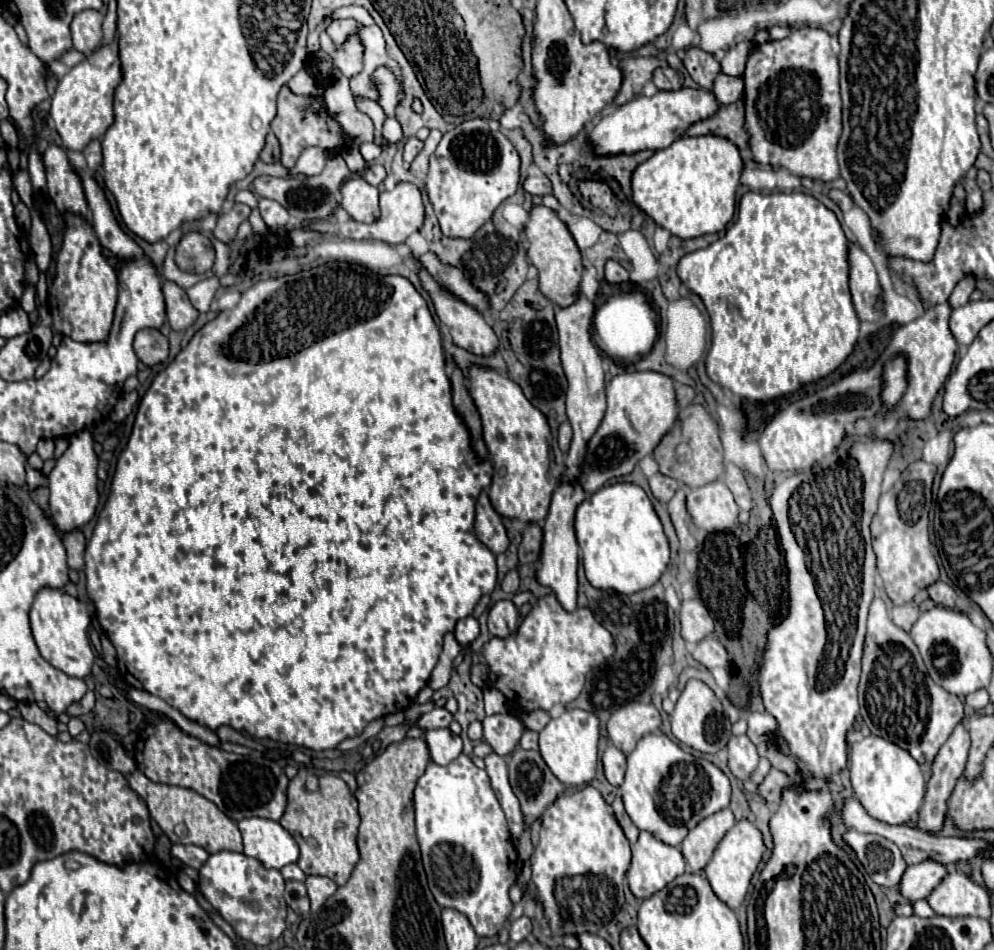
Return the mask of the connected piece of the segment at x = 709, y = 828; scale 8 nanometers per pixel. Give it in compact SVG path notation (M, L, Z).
M724 808L708 818L704 818L694 830L688 832L684 838L680 852L686 860L686 864L692 870L702 870L708 860L712 858L712 852L716 844L724 838L724 834L736 824L736 818L730 808Z

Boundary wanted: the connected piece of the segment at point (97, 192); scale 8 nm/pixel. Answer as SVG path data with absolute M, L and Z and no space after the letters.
M80 174L80 178L82 178L88 206L92 210L92 226L94 226L96 236L102 242L102 246L110 252L142 252L142 248L138 248L136 242L130 236L126 236L122 232L122 228L118 226L116 218L110 212L106 198L104 198L102 190L98 188L98 184L94 182L94 178L84 176L84 174Z

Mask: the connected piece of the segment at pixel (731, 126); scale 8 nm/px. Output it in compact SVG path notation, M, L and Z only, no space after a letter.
M738 100L734 104L722 106L714 116L706 120L698 120L688 126L684 136L722 136L736 144L740 150L748 148L748 134L744 130L744 102Z

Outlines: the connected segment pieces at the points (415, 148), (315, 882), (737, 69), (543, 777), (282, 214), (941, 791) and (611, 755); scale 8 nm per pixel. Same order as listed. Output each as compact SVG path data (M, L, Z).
M408 138L406 144L404 144L404 162L406 166L418 156L418 152L424 148L424 144L418 140L418 138Z
M308 876L306 878L306 888L308 888L308 896L312 902L312 912L316 912L328 896L332 896L336 892L336 882L324 876Z
M744 40L744 42L736 44L734 48L730 48L728 54L720 60L720 72L726 74L726 76L738 76L740 78L740 74L744 72L746 56L748 56L748 52L750 52L752 46L754 46L752 42Z
M516 748L514 754L508 760L508 772L510 772L510 786L514 790L514 794L520 800L520 808L522 808L522 820L526 824L526 830L520 834L518 838L518 852L520 856L530 856L530 826L532 822L536 822L542 812L564 792L564 786L560 784L560 780L548 770L546 762L542 760L542 756L536 750L522 750Z
M260 198L260 214L264 218L264 222L268 224L270 230L276 230L276 228L282 228L284 224L290 222L290 214L286 212L286 208L282 208L276 200L270 200L270 198Z
M958 724L954 728L952 736L946 740L946 744L940 748L940 752L938 752L934 764L932 764L932 778L928 782L928 792L926 792L926 798L924 798L924 806L918 812L918 816L920 816L920 828L922 830L926 830L926 832L938 832L942 828L942 822L946 818L946 800L952 794L952 790L956 786L956 780L964 772L968 750L970 750L970 734L964 728L964 724Z
M608 746L602 754L602 766L604 776L612 786L620 786L624 780L624 768L626 768L626 756L616 746Z

